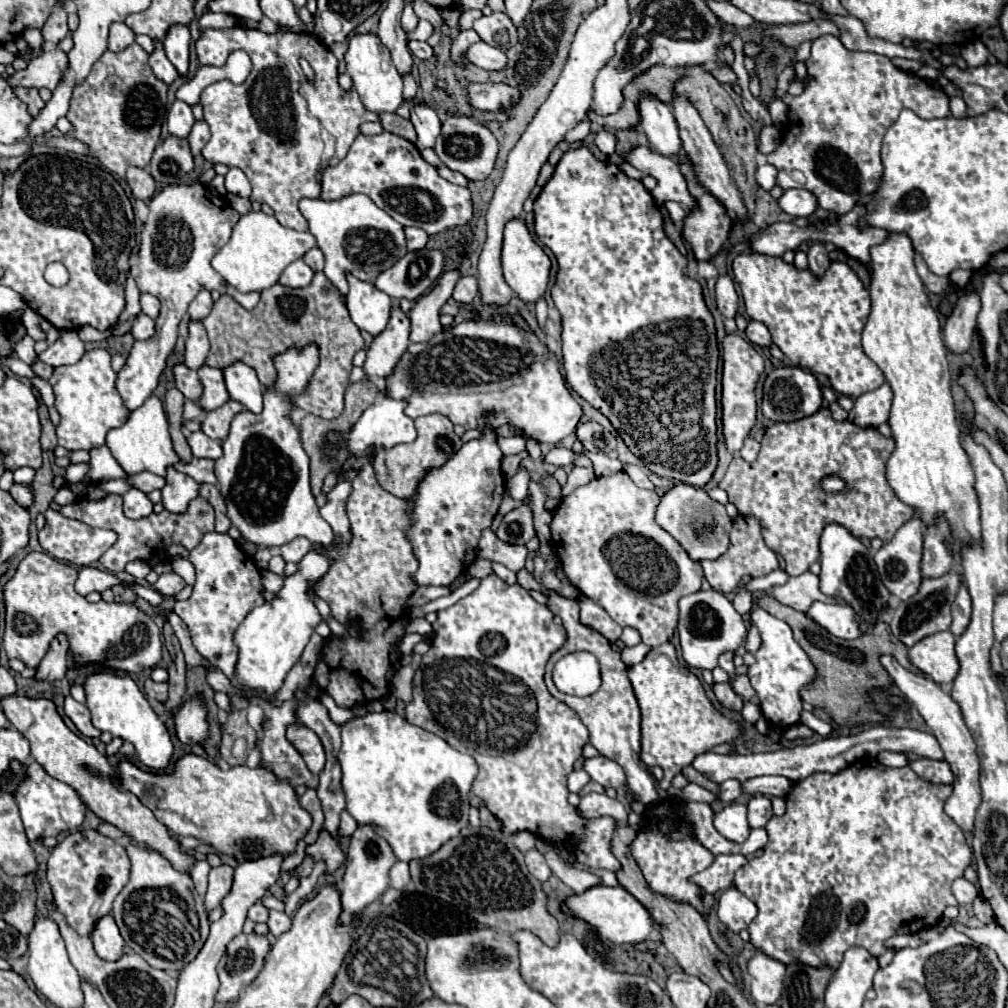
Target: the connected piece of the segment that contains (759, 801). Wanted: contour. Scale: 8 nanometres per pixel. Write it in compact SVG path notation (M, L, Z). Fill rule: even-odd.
M756 795L748 803L748 823L752 827L764 827L772 817L772 805L766 795Z

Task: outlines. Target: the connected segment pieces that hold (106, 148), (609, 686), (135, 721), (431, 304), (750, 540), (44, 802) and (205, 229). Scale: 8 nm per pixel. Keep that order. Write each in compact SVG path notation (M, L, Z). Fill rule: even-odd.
M132 43L120 53L106 51L92 67L84 83L74 87L66 119L74 125L70 137L84 141L92 157L110 173L124 177L128 167L150 165L154 147L160 141L160 129L166 115L166 83L154 77L148 65L148 53Z
M544 589L544 595L548 599L548 609L562 617L562 625L564 625L564 631L566 631L566 643L562 645L562 649L558 649L548 665L546 665L546 687L548 691L562 703L566 703L570 709L574 709L582 723L588 727L590 731L590 745L602 755L602 757L608 757L612 761L616 761L624 773L626 773L626 779L628 779L628 789L648 807L652 803L660 803L660 801L666 801L668 795L664 793L664 789L660 789L658 781L654 775L648 773L648 767L640 761L640 707L638 707L638 701L634 697L634 689L630 685L630 679L628 679L628 667L624 665L622 657L618 651L612 651L612 645L610 641L606 641L606 637L602 637L602 633L594 633L594 629L590 629L588 625L582 625L580 623L580 609L578 609L578 601L576 599L568 599L568 597L562 597L558 591L552 591L552 589ZM574 651L588 651L592 653L598 663L600 663L600 671L602 671L602 685L600 689L590 695L590 697L564 697L562 691L556 689L556 685L552 683L552 669L554 665L568 653L574 653Z
M92 673L84 679L84 691L86 691L86 707L92 715L92 725L100 731L110 731L114 737L122 737L124 741L134 743L138 759L152 767L162 769L168 765L168 759L172 755L172 741L166 731L164 721L154 713L150 703L146 701L144 693L138 689L138 685L128 675L120 673Z
M458 271L444 273L436 285L430 289L428 295L422 295L414 301L408 317L410 317L410 341L420 343L428 341L436 333L440 333L444 327L440 323L440 309L442 305L452 297L452 289L458 281Z
M738 515L732 525L728 551L714 561L702 561L702 569L704 569L706 581L712 585L712 589L716 589L720 593L732 593L740 587L740 581L744 575L746 577L764 577L770 571L778 569L778 559L776 559L776 553L772 553L762 541L760 521L754 515L746 515L746 517Z
M32 761L26 769L28 777L26 781L20 783L20 787L16 789L14 797L18 801L18 809L24 821L24 829L26 829L26 837L34 843L40 837L48 837L48 835L60 835L66 831L76 829L82 819L84 819L84 803L80 801L78 793L74 793L72 787L68 787L66 783L50 777L36 761Z
M202 183L168 185L150 199L148 219L142 227L140 237L138 263L132 267L132 277L140 291L152 293L160 299L162 309L156 319L154 337L146 341L136 341L128 355L126 367L118 373L116 389L130 411L138 409L156 389L158 377L166 367L166 359L174 351L178 323L186 315L190 301L196 297L200 289L216 289L220 293L226 293L246 309L252 309L258 303L260 293L238 293L238 289L226 283L210 265L210 259L222 247L222 243L228 243L238 219L238 211L230 209L226 203L216 205L210 199L208 187Z

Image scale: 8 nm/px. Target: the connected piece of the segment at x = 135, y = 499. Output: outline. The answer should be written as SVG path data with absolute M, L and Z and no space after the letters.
M130 489L124 497L124 515L128 519L142 519L152 513L152 501L140 489Z

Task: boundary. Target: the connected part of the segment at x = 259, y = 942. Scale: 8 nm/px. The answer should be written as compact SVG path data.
M236 935L218 963L220 989L216 993L216 1001L234 1003L240 997L240 991L260 973L268 951L270 943L264 935Z

